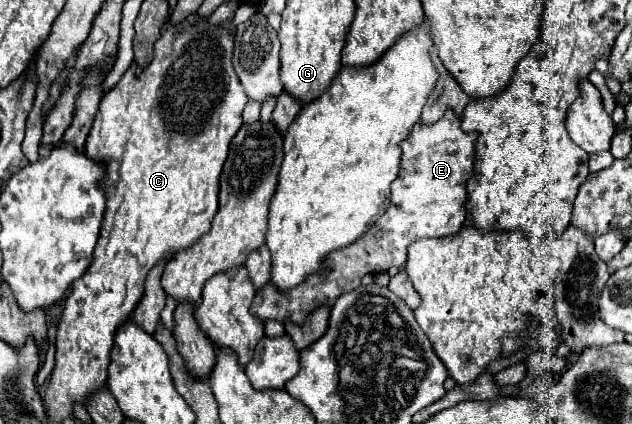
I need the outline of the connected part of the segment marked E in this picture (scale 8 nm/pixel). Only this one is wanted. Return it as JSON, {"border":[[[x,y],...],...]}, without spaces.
{"border":[[[452,109],[432,125],[416,123],[410,137],[402,143],[400,171],[392,183],[392,197],[384,215],[358,241],[340,251],[332,251],[324,259],[324,269],[308,275],[300,285],[280,291],[272,283],[266,283],[256,293],[250,313],[262,321],[286,321],[288,315],[292,315],[294,323],[302,323],[318,305],[332,305],[342,293],[356,289],[366,273],[374,275],[390,267],[400,267],[406,261],[408,245],[416,239],[454,235],[466,221],[466,185],[468,177],[472,177],[476,137],[476,131],[466,133],[460,129],[460,119]]]}

